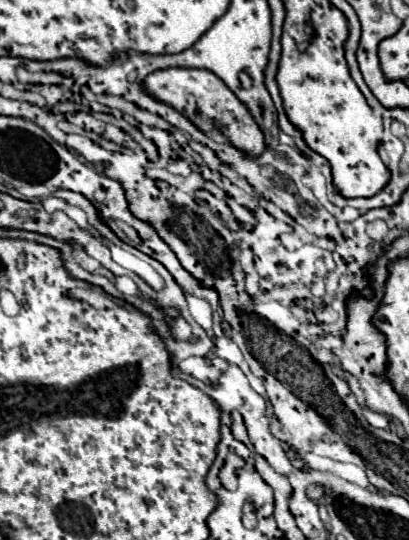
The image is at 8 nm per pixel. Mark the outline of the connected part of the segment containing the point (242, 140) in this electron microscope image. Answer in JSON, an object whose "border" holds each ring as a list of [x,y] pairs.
{"border":[[[176,67],[176,69],[162,69],[162,71],[150,73],[144,81],[146,81],[146,91],[150,95],[158,97],[160,101],[166,101],[176,111],[180,111],[186,117],[190,117],[202,131],[212,127],[208,123],[208,119],[212,119],[214,125],[222,127],[226,139],[234,147],[246,149],[246,153],[250,153],[252,157],[258,157],[260,153],[266,151],[264,133],[258,127],[258,123],[254,121],[254,117],[248,111],[248,107],[212,71],[206,71],[206,69],[180,69],[180,67]]]}

